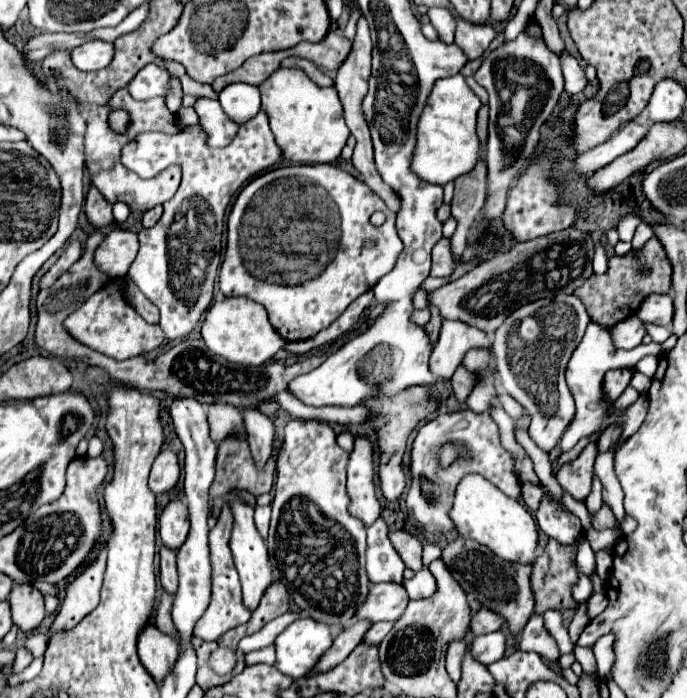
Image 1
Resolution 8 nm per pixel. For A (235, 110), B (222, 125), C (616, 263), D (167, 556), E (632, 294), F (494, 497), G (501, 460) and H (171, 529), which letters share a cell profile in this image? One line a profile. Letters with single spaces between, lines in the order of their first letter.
A
B
C E
D
F
G
H

